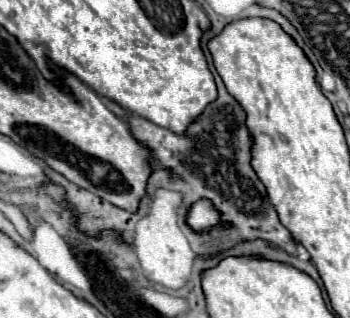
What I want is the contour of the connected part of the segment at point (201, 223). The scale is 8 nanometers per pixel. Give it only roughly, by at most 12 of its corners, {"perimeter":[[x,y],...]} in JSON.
{"perimeter":[[210,200],[192,204],[188,224],[206,230],[218,222]]}

